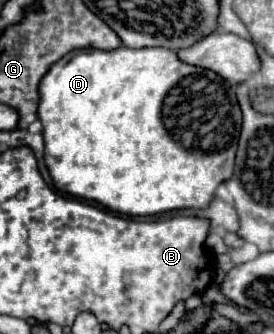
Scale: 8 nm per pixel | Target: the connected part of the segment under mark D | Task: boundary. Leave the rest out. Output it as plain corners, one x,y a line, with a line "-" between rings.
115,48
115,50
75,50
61,60
57,60
47,74
39,82
39,108
37,116
43,124
43,140
45,140
45,164
55,182
55,188
61,192
69,192
73,196
95,200
109,210
129,214
129,216
149,216
161,214
167,210
179,208
205,208
215,196
217,187
231,178
235,166
235,150
237,138
241,130
241,110
235,98
235,90
215,72
201,70
197,66
185,64
177,52
163,48

